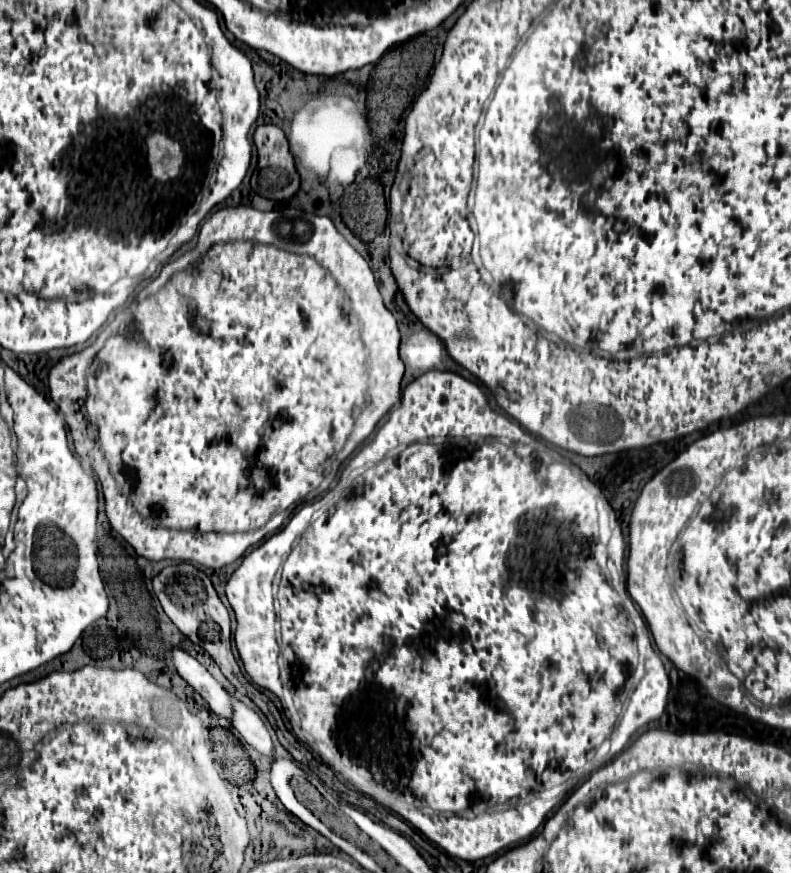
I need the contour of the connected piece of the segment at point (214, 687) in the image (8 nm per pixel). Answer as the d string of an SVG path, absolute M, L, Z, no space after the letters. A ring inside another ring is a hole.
M172 648L172 658L178 674L206 700L210 710L220 718L232 720L232 698L230 694L212 678L212 674L190 654L180 648Z

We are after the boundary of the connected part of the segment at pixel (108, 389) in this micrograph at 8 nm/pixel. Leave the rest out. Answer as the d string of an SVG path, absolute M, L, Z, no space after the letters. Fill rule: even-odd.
M228 206L228 208L220 208L220 210L216 210L204 224L202 224L202 228L200 228L200 234L198 234L198 242L196 242L196 246L192 248L192 250L188 250L188 252L184 252L182 256L178 256L178 258L174 258L174 260L170 260L164 268L162 268L162 272L160 272L159 276L156 280L152 280L151 282L158 282L158 284L164 284L164 290L156 290L156 292L146 292L146 288L150 286L150 283L144 289L140 291L134 290L133 294L128 297L128 300L131 299L131 307L130 310L130 318L126 318L124 320L124 324L118 328L118 332L116 334L112 334L112 336L107 336L105 339L105 343L103 345L99 345L98 340L100 338L104 338L101 335L95 340L90 346L90 348L86 348L86 350L82 350L82 352L76 352L76 354L70 354L70 356L64 356L56 366L52 366L52 370L50 370L50 376L48 376L48 386L50 386L50 396L52 396L52 400L58 404L58 408L60 408L60 412L64 414L64 420L66 420L66 424L68 424L68 428L70 428L70 434L72 434L72 440L74 440L74 448L76 448L76 454L78 456L82 456L84 460L88 460L88 464L92 466L92 470L96 472L96 476L98 476L98 480L100 480L100 486L102 486L102 494L104 494L104 504L106 504L106 518L108 518L108 522L110 522L110 526L136 550L136 554L138 556L144 556L146 560L150 560L150 562L160 562L160 560L182 560L182 562L192 562L192 564L200 564L200 566L204 566L204 568L210 568L210 570L220 570L222 566L228 566L228 564L232 564L232 562L236 562L236 558L240 558L244 552L246 552L246 548L250 548L250 546L254 546L256 542L260 542L260 540L264 540L266 536L270 536L270 534L274 534L280 526L282 526L282 522L284 520L278 520L276 516L274 516L274 512L286 512L292 504L302 504L304 500L312 500L312 498L316 498L316 496L320 496L320 494L314 494L312 496L312 492L320 492L320 484L322 484L322 480L324 480L324 472L326 472L326 468L330 466L334 466L334 460L336 460L336 468L358 448L358 446L362 446L364 442L366 442L366 438L374 432L374 428L376 428L376 424L382 420L382 416L394 406L394 404L398 404L400 402L400 382L402 382L402 376L404 376L404 362L402 362L402 358L400 358L400 354L398 354L398 346L400 346L400 330L398 330L398 322L396 322L396 318L392 316L392 312L384 306L384 302L382 302L382 296L380 296L380 290L378 290L378 284L376 284L376 280L374 280L374 274L372 274L372 270L370 270L370 264L344 240L344 236L334 228L334 224L332 224L332 220L328 218L328 216L316 216L316 214L308 214L308 212L304 212L304 210L296 210L296 208L290 208L290 212L276 212L276 214L272 214L272 212L260 212L260 210L256 210L256 208L252 208L252 206L236 206L236 208L232 208L232 206ZM306 254L312 254L320 264L324 264L324 266L328 266L328 270L332 272L332 274L328 274L328 270L324 270L324 266L320 266L312 256L306 256ZM364 346L366 346L366 350L368 350L368 356L370 356L370 362L372 362L372 370L370 370L370 390L368 390L368 364L366 364L366 350L364 350ZM366 392L370 394L370 404L364 408L364 402L366 402Z

